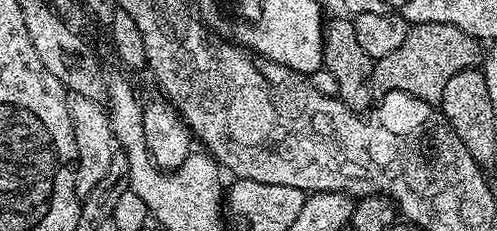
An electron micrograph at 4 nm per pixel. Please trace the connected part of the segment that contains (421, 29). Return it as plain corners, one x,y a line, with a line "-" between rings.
442,22
412,24
406,34
406,42
402,42
402,46
398,46
398,50
386,54
386,58
378,58
375,61
373,86
375,91
380,94
405,92
436,106
439,105
442,98
442,90
446,90
446,82
450,82
450,78
454,78
454,74
458,74
458,70
477,67
481,60
481,41
458,30
458,26
450,26

